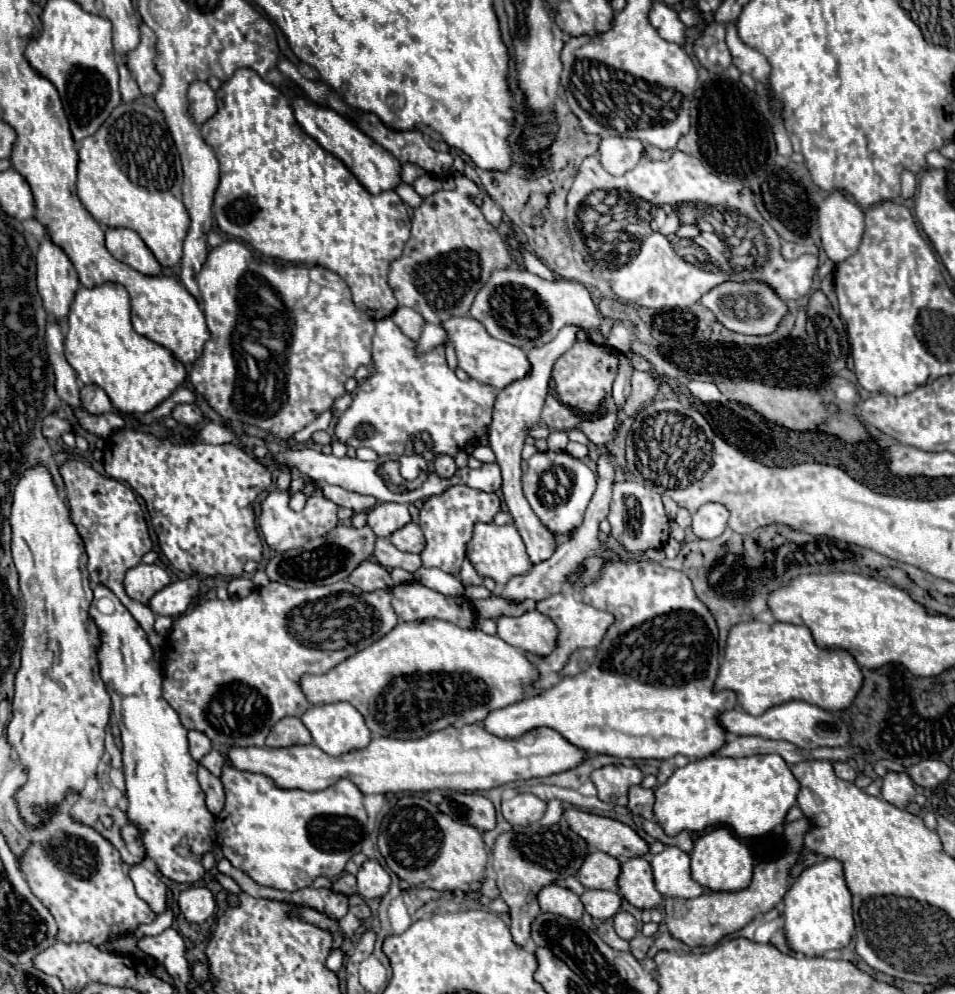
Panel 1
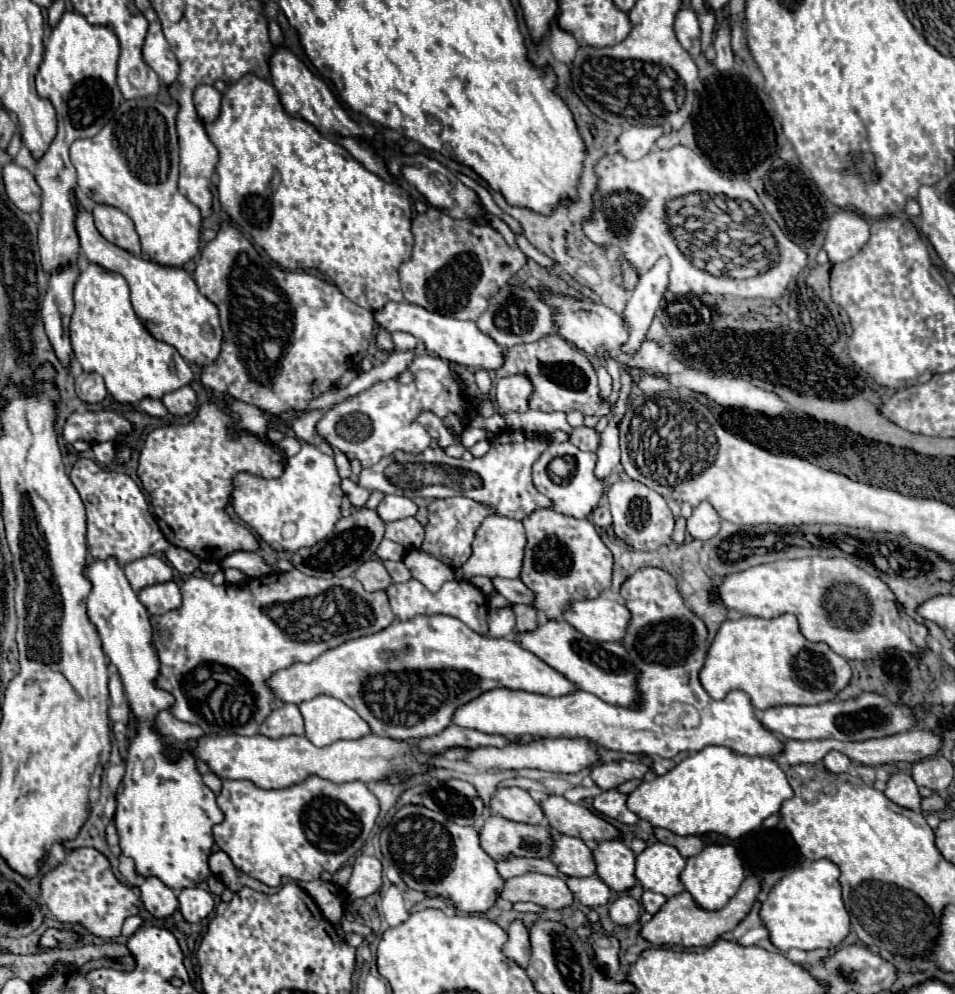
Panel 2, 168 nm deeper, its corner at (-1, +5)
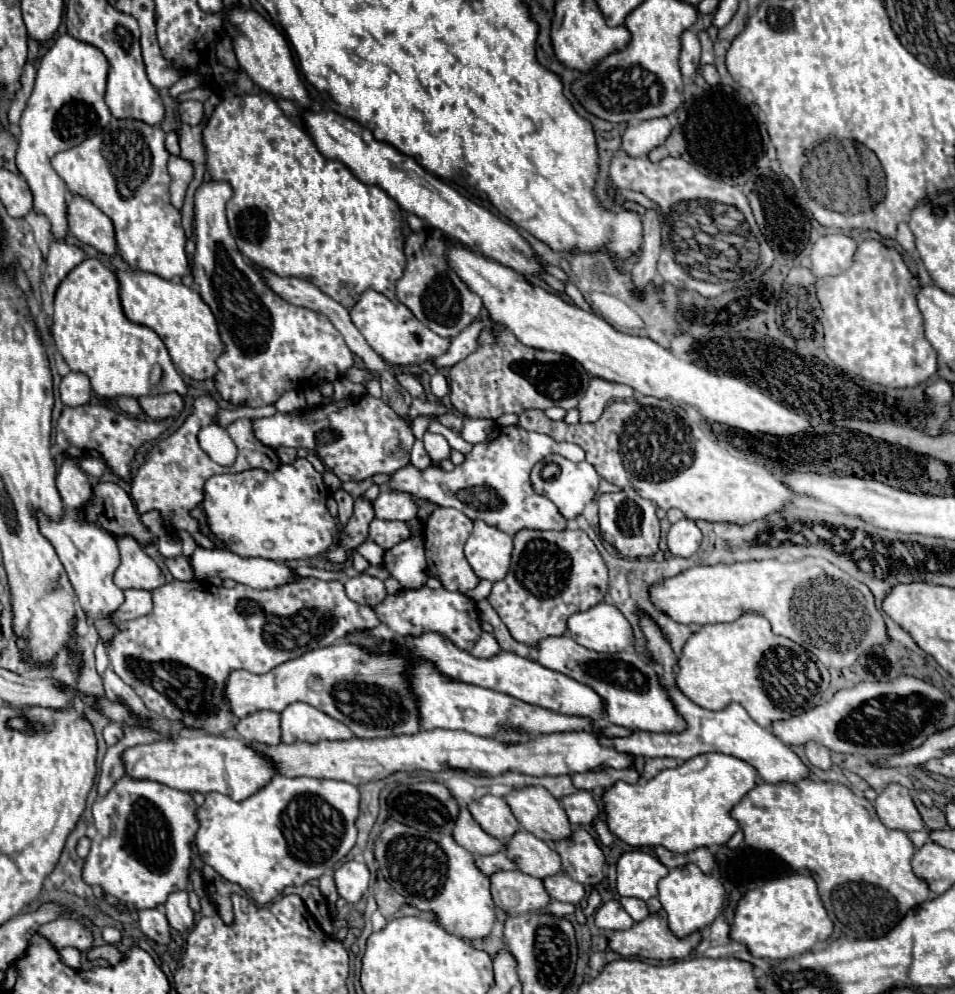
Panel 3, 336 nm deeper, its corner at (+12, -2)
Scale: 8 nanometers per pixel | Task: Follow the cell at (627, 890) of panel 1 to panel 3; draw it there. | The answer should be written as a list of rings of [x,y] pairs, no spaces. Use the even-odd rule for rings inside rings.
[[[573,829],[571,837],[557,841],[553,849],[559,853],[561,865],[571,879],[593,887],[603,879],[603,851],[585,829]]]

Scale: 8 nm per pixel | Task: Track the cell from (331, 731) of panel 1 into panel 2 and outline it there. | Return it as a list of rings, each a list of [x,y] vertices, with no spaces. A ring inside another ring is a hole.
[[[316,696],[300,704],[306,738],[316,746],[328,746],[338,740],[356,740],[370,734],[370,726],[356,710],[332,696]]]

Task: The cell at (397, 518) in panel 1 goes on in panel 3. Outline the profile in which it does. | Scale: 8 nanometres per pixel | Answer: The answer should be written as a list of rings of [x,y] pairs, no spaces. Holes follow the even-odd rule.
[[[385,489],[379,493],[379,497],[373,501],[375,517],[385,521],[411,521],[417,517],[417,505],[415,497],[403,491],[391,491]]]

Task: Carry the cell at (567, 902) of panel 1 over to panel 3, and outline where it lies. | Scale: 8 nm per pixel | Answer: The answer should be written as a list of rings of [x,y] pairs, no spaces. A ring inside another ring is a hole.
[[[497,871],[491,877],[491,895],[507,915],[541,911],[549,903],[543,881],[521,871]]]

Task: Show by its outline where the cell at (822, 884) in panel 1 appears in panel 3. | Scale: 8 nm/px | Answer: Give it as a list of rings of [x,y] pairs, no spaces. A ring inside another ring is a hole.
[[[793,873],[766,881],[753,891],[747,891],[737,901],[729,937],[743,943],[753,957],[781,961],[813,949],[813,945],[819,941],[827,941],[831,931],[833,923],[819,899],[815,881],[809,875]]]

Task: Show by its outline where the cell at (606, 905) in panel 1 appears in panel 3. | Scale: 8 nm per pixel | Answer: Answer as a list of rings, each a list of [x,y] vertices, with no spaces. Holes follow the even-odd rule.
[[[557,873],[543,879],[545,891],[549,897],[563,901],[563,903],[579,903],[585,897],[585,889],[581,883],[569,879],[565,873]]]

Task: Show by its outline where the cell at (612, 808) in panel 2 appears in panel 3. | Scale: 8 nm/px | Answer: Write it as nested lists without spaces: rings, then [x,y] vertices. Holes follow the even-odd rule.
[[[577,791],[573,795],[561,797],[561,807],[565,809],[571,827],[573,825],[589,825],[597,815],[597,805],[589,791]]]

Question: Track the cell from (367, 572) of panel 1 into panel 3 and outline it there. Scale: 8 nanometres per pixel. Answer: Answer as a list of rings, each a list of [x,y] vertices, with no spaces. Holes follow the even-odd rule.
[[[369,575],[351,577],[345,583],[345,591],[347,591],[347,597],[351,601],[355,601],[359,605],[369,605],[369,607],[379,605],[387,595],[383,581],[379,581],[375,577],[369,577]]]

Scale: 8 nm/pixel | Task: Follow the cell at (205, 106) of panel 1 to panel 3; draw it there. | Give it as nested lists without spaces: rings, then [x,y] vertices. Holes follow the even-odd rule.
[[[183,101],[179,105],[179,117],[187,125],[199,125],[203,119],[203,103],[201,101]]]

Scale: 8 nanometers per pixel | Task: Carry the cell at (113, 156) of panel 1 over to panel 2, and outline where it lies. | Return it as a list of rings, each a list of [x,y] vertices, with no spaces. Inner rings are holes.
[[[138,98],[138,100],[126,100],[118,106],[118,110],[114,112],[114,116],[108,120],[108,124],[94,136],[94,138],[86,138],[86,140],[76,140],[70,148],[70,158],[72,164],[78,172],[78,192],[84,194],[88,200],[92,200],[94,204],[106,204],[106,206],[114,206],[118,210],[122,210],[124,214],[128,214],[132,218],[132,222],[136,224],[136,232],[140,236],[142,242],[142,252],[150,256],[150,260],[164,264],[164,266],[184,266],[196,252],[198,252],[198,240],[200,240],[200,210],[178,192],[178,138],[176,138],[176,112],[178,106],[172,104],[162,104],[154,98]]]

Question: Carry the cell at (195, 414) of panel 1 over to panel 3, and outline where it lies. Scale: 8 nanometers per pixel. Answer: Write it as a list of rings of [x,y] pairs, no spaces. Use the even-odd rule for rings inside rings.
[[[159,393],[141,397],[139,405],[151,419],[165,419],[169,415],[177,415],[183,409],[183,399],[177,393]]]

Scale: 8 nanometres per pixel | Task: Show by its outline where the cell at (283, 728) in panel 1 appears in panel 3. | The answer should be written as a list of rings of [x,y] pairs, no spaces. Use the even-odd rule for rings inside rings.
[[[257,711],[243,717],[235,731],[249,743],[265,743],[277,745],[281,743],[281,729],[279,729],[279,715],[275,711]]]

